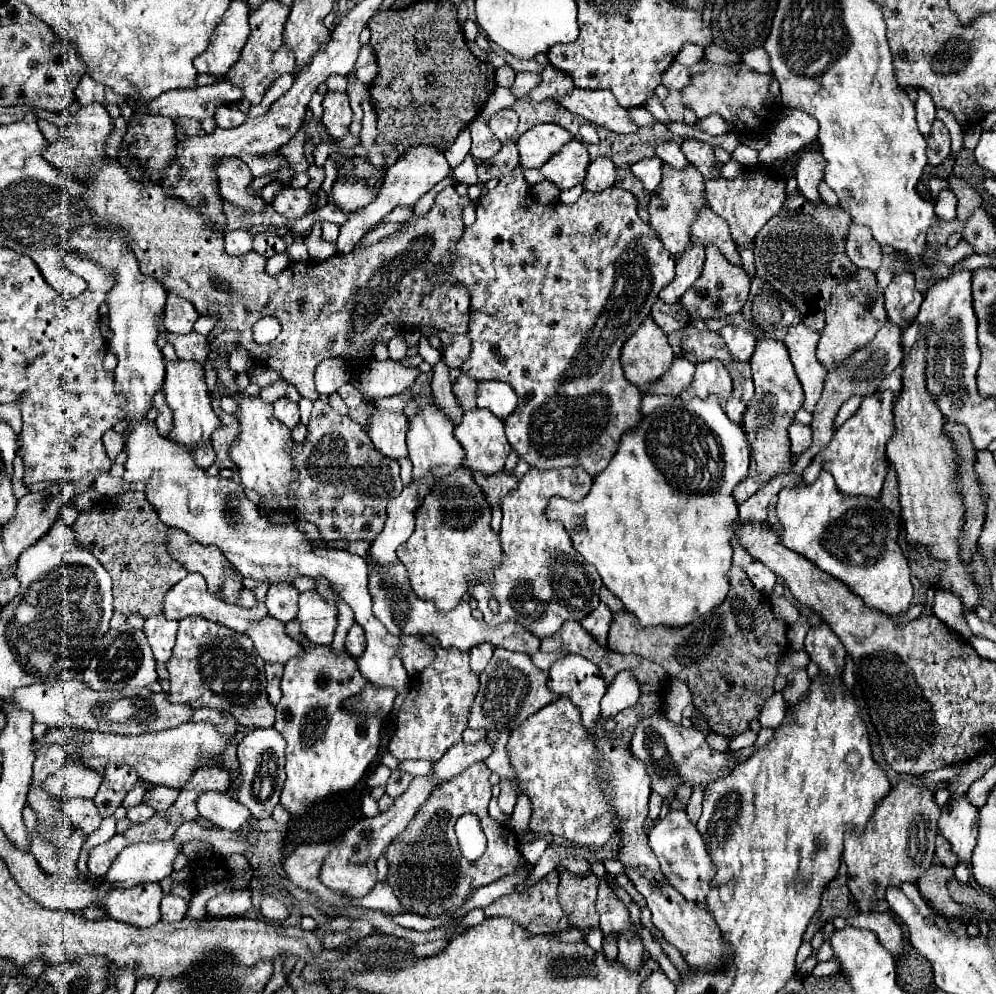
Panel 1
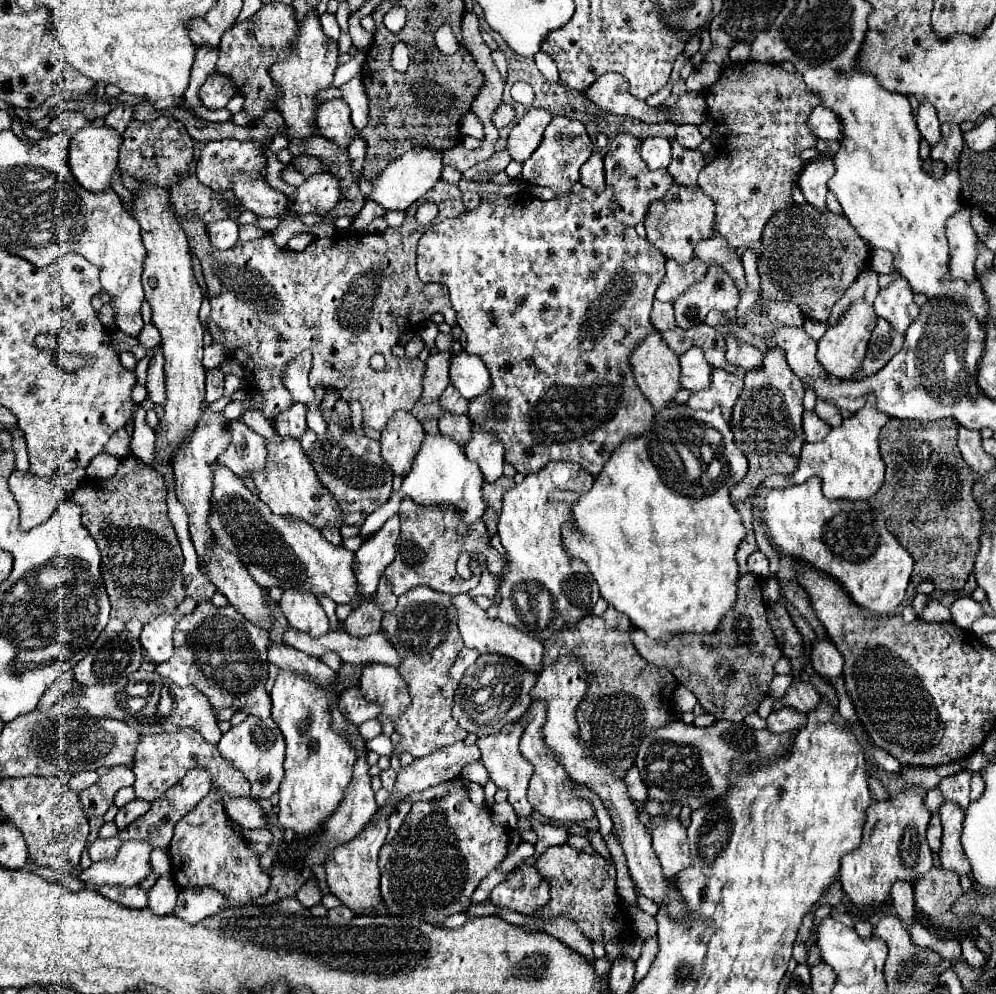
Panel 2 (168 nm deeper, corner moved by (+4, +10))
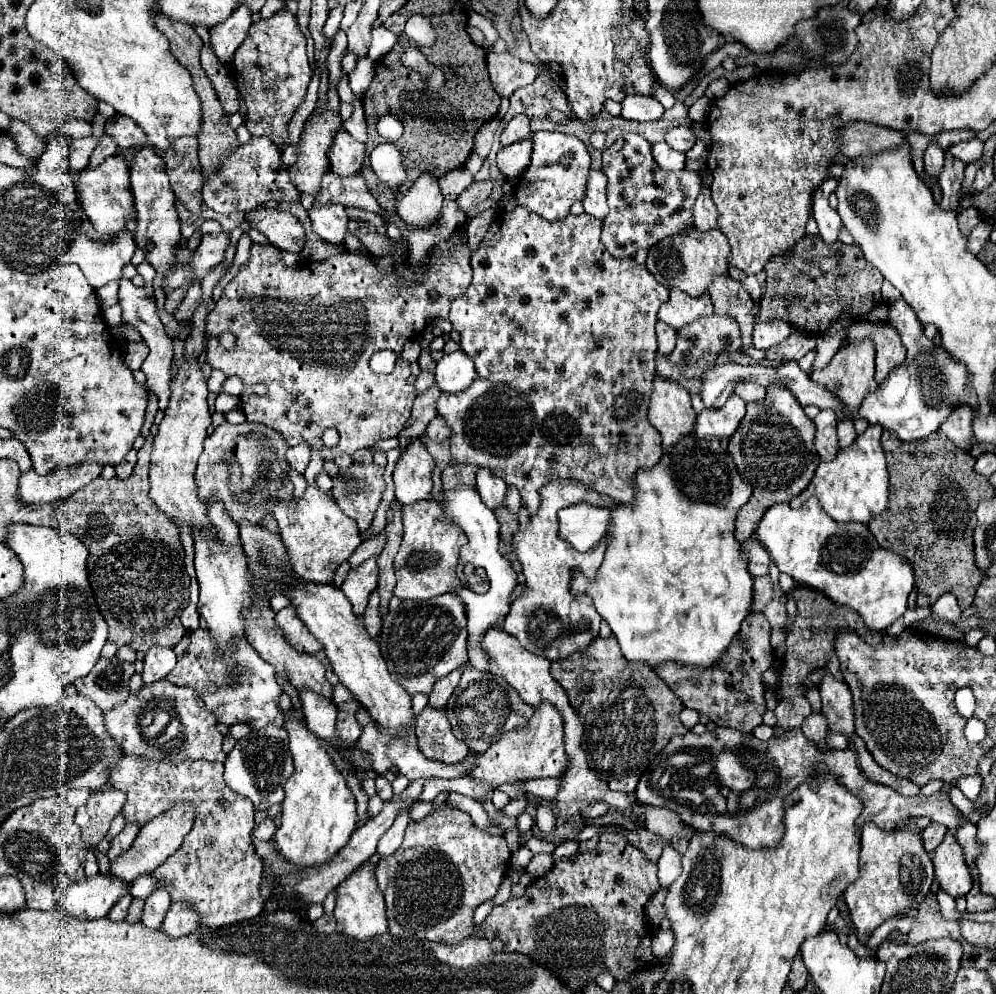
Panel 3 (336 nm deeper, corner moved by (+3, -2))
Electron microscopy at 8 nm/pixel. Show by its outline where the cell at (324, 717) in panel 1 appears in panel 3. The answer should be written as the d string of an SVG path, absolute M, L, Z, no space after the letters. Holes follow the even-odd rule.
M293 709L285 711L285 729L291 741L291 755L295 773L285 783L285 801L281 811L281 825L275 833L277 853L295 867L323 865L339 853L357 829L357 803L347 787L341 771L335 767L319 739L307 729L305 723L291 717Z

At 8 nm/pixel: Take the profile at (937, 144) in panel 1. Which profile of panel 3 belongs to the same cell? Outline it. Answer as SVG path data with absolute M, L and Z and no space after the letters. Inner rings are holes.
M947 155L945 167L939 175L939 185L941 185L941 191L943 191L941 209L959 211L959 203L961 203L961 195L963 195L963 191L961 191L963 169L965 169L965 163Z

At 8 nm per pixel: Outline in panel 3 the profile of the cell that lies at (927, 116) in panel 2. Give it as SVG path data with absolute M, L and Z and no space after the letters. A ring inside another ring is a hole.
M929 145L925 151L925 171L931 177L939 177L945 163L945 151L939 145Z

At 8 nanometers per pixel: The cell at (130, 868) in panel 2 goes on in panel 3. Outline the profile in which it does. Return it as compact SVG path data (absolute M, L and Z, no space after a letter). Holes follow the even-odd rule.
M95 875L73 883L59 901L59 909L75 919L91 921L105 917L107 911L125 895L127 883L115 875Z

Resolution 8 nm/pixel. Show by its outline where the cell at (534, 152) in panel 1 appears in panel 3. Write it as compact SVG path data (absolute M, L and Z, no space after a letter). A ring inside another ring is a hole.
M531 139L527 141L519 141L507 147L501 147L497 153L497 167L499 171L509 177L521 177L525 173L525 167L529 167L529 159L531 159Z

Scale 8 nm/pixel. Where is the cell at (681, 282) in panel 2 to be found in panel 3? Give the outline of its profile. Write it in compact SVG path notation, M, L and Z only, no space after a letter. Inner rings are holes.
M671 289L671 297L659 309L659 319L671 325L675 331L693 323L699 317L709 317L713 313L713 303L709 295L689 297L679 289Z

